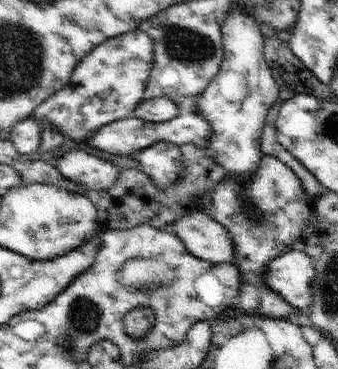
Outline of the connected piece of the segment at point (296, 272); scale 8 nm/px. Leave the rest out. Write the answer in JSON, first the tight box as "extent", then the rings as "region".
{"extent":[264,247,317,310],"region":[[[301,247],[291,249],[284,255],[273,259],[266,267],[264,285],[284,301],[287,301],[296,310],[308,310],[313,302],[312,280],[315,276],[315,263],[317,259],[309,257],[302,252]]]}

